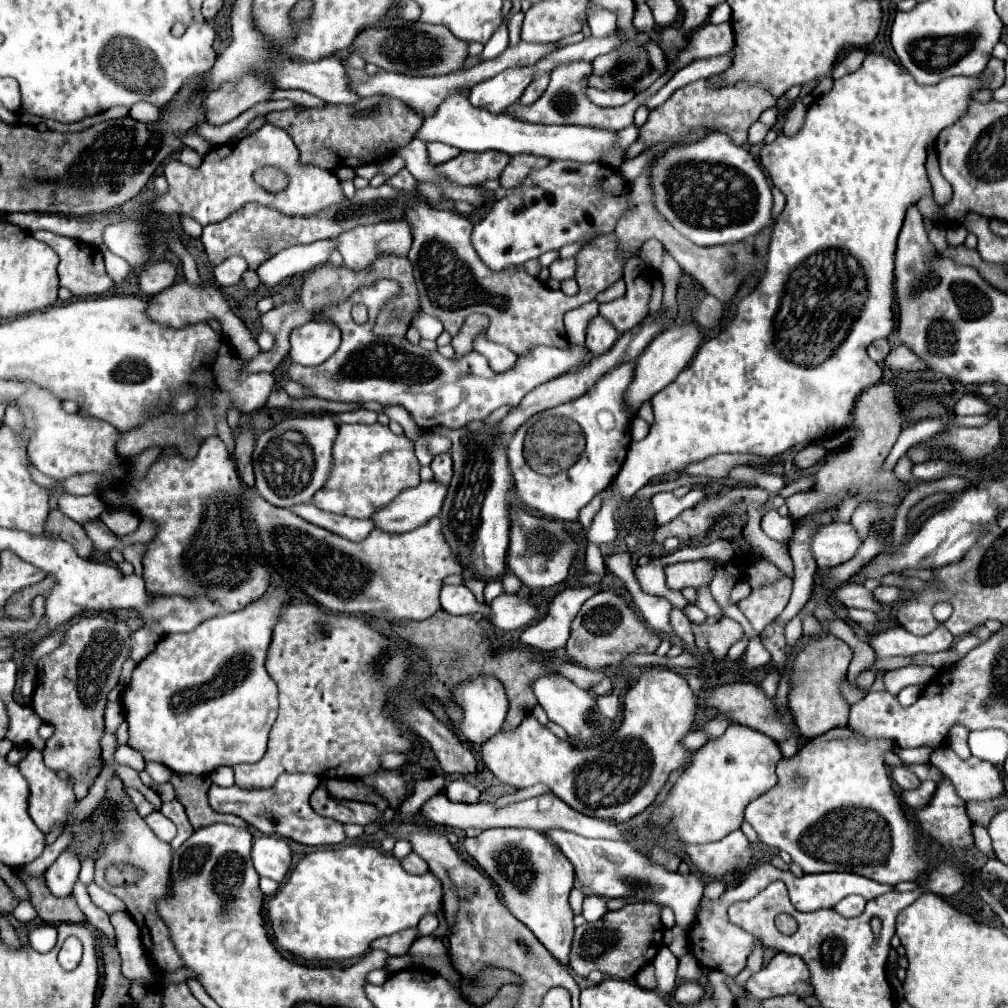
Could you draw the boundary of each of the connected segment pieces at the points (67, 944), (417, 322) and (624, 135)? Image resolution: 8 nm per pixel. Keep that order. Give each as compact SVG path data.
M69 937L63 943L59 954L58 962L62 967L67 970L73 970L76 968L82 958L82 944L75 937Z
M416 312L416 316L412 318L412 324L420 330L420 336L422 338L428 338L428 340L436 340L442 332L442 324L436 316L432 314L426 314L426 312Z
M630 124L628 128L620 130L618 136L620 136L620 144L624 144L624 148L628 148L632 142L638 140L638 136L640 136L640 128L638 128L636 124Z

